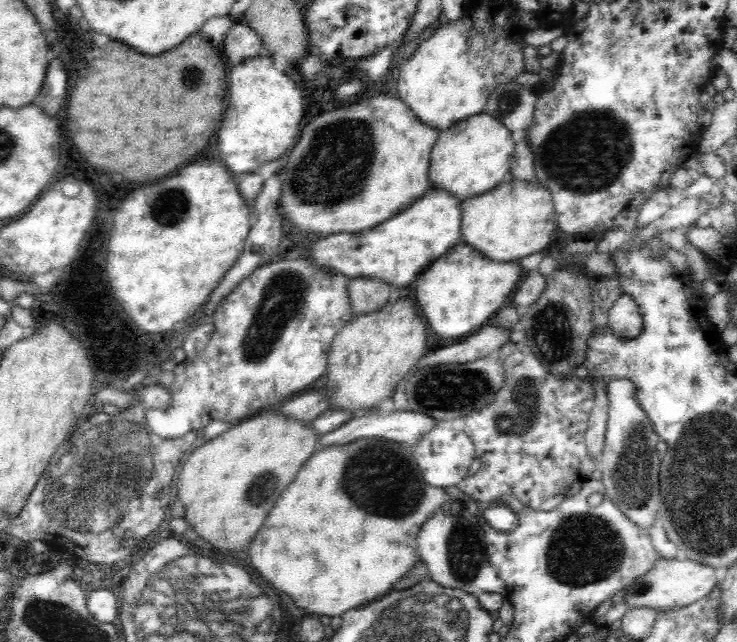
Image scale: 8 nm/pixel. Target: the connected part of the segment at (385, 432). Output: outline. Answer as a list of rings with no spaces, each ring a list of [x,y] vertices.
[[[374,410],[368,414],[364,414],[361,417],[356,416],[340,426],[338,430],[322,435],[320,438],[320,446],[346,444],[356,440],[357,438],[386,438],[386,440],[394,440],[394,442],[406,442],[406,444],[412,444],[416,446],[428,432],[432,432],[441,420],[430,418],[426,414],[420,414],[420,412],[414,412],[412,410],[386,412]]]

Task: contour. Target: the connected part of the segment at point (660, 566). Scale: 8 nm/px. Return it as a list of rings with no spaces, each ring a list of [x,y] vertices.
[[[679,557],[677,560],[659,559],[655,564],[652,564],[652,568],[643,572],[642,576],[638,576],[636,580],[632,580],[627,587],[622,589],[616,600],[623,602],[627,606],[627,610],[651,608],[658,613],[686,608],[712,592],[712,588],[717,584],[714,571],[714,568],[706,567],[683,557]]]

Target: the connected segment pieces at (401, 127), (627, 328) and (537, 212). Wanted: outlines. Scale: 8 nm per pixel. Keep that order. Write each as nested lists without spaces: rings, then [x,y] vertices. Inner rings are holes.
[[[394,92],[360,99],[348,108],[336,108],[316,117],[303,129],[302,140],[292,150],[288,166],[280,172],[281,205],[294,222],[294,231],[299,234],[317,232],[320,236],[362,232],[402,212],[432,188],[429,178],[431,152],[440,131],[418,120]]]
[[[620,295],[609,309],[610,329],[620,337],[635,337],[641,329],[642,317],[632,295]]]
[[[509,176],[506,181],[500,182],[496,188],[465,198],[462,201],[461,240],[472,245],[477,251],[484,253],[492,260],[520,260],[524,256],[534,254],[534,252],[545,252],[553,245],[552,236],[554,236],[556,229],[556,211],[554,210],[552,192],[538,179],[523,182]]]

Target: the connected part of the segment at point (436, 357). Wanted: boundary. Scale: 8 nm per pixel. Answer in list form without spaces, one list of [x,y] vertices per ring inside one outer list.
[[[484,326],[474,333],[474,336],[468,336],[460,344],[440,348],[432,354],[427,353],[411,368],[407,376],[412,376],[412,372],[418,372],[426,366],[432,368],[432,366],[442,366],[442,364],[464,364],[488,355],[495,355],[504,343],[509,342],[509,334],[510,330]]]

